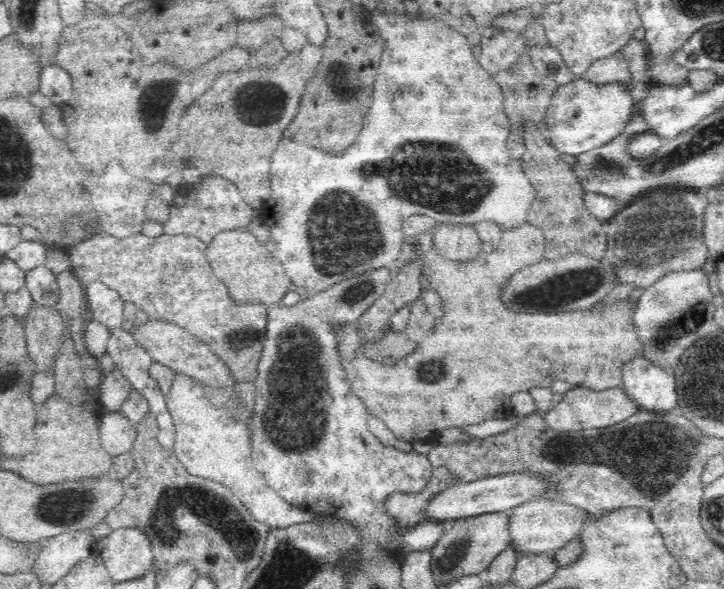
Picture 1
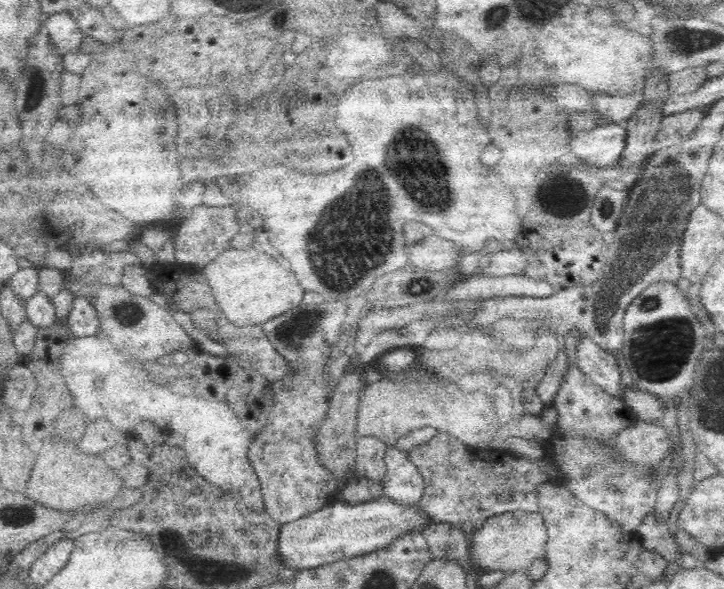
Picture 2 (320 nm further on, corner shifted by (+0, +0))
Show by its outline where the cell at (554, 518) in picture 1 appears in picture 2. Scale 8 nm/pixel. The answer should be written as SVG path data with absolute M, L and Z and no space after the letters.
M514 510L496 514L473 533L471 541L471 562L479 572L506 571L512 573L520 569L528 570L545 552L547 530L542 513Z

